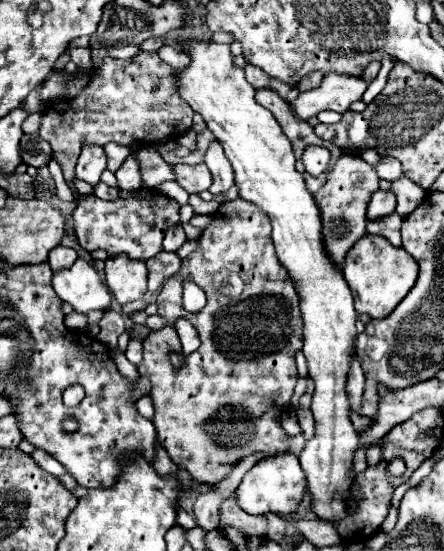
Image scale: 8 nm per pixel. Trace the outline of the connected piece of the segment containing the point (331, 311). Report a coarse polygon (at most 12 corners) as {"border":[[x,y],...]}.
{"border":[[190,42],[178,92],[272,222],[300,294],[318,518],[346,516],[358,432],[352,292],[290,140],[230,46]]}

